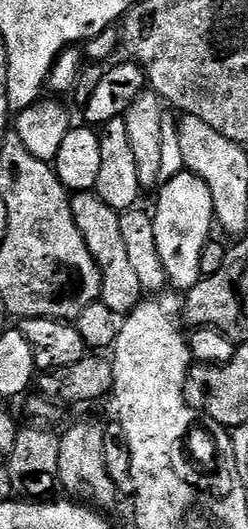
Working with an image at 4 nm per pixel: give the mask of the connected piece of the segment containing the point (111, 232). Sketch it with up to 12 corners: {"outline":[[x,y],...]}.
{"outline":[[95,191],[72,196],[78,234],[102,266],[100,300],[127,317],[145,295],[120,213]]}

